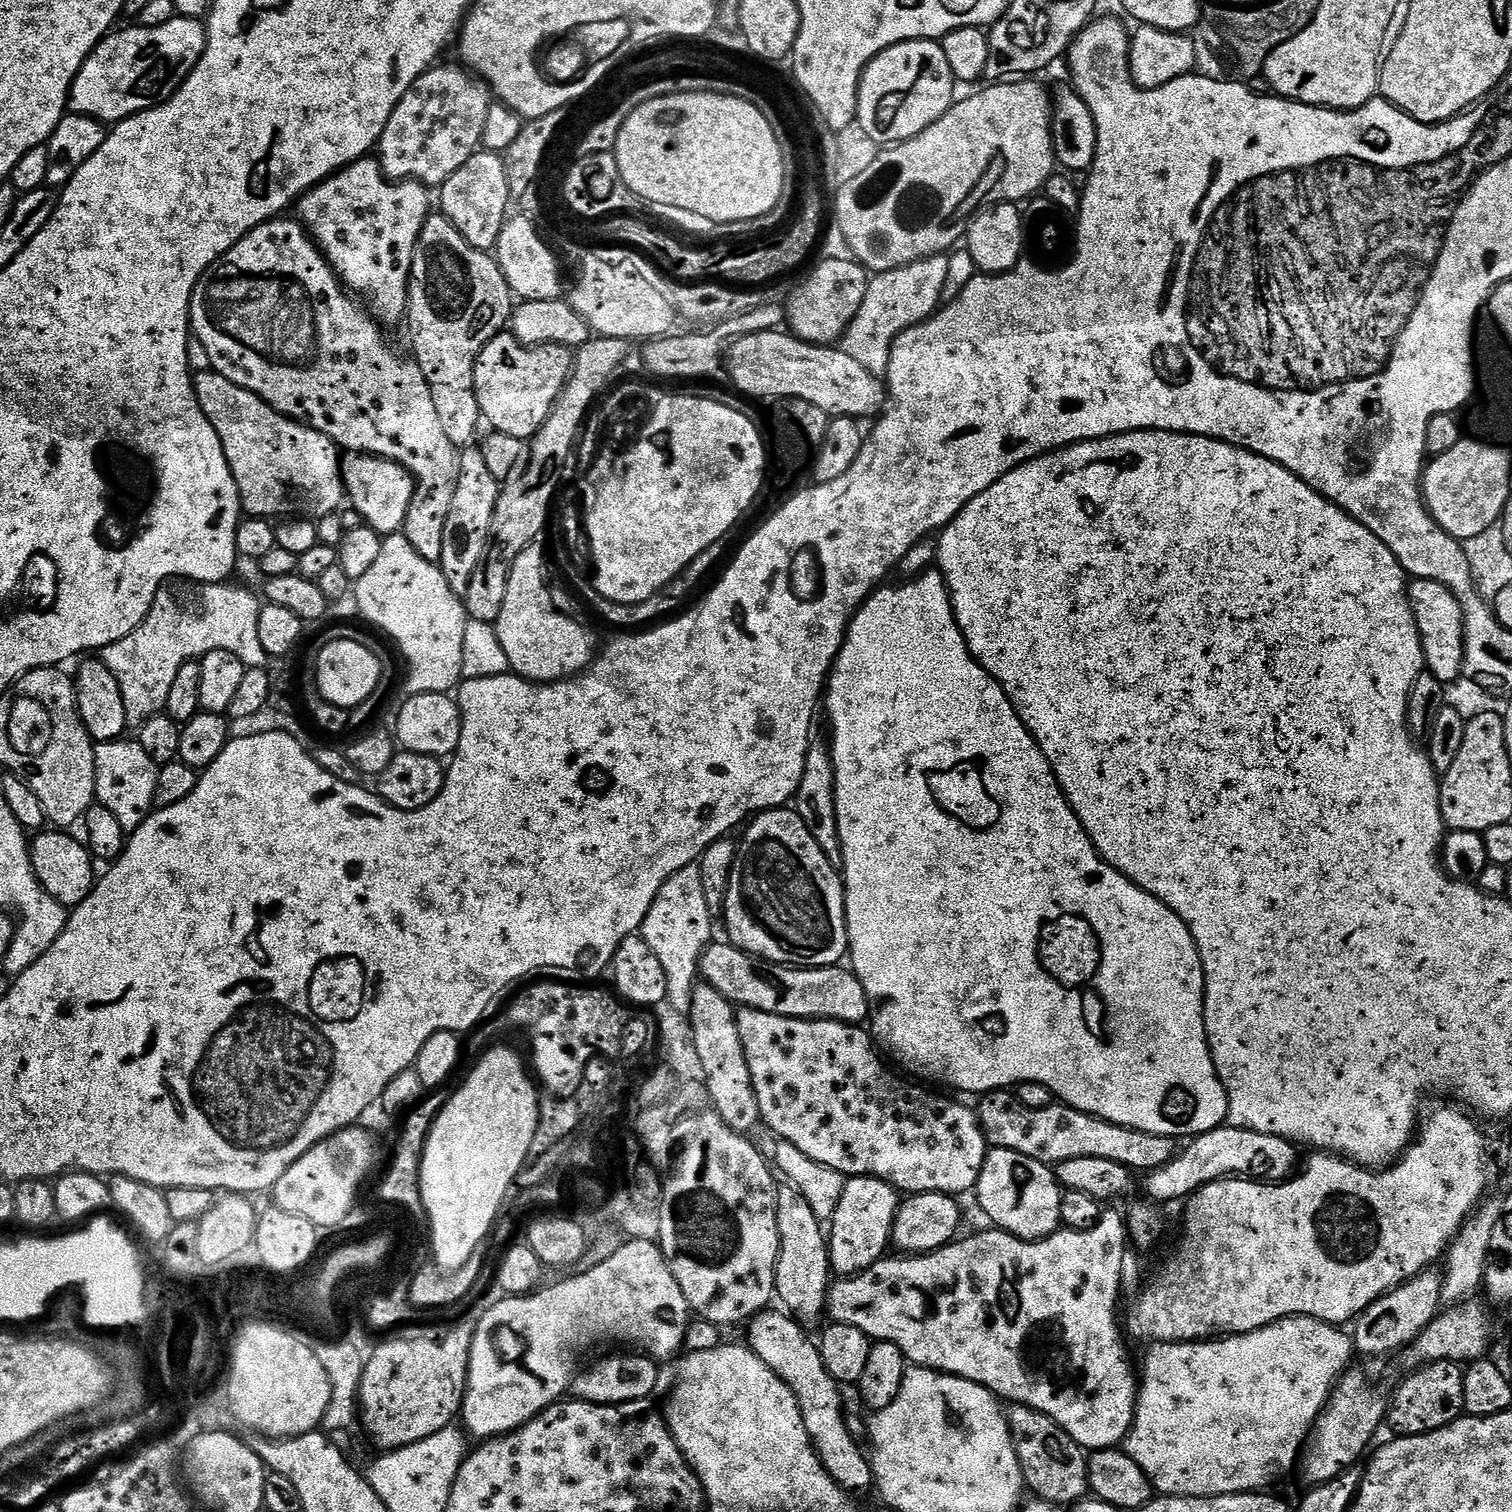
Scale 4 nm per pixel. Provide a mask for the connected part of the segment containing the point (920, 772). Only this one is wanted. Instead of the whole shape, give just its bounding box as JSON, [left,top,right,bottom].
[822,570,1228,1138]

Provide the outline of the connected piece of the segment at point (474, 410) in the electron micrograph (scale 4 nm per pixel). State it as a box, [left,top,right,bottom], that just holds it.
[406,215,513,446]

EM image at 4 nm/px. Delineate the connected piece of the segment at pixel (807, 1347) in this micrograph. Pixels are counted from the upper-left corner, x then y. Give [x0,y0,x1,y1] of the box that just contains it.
[747,1311,874,1494]

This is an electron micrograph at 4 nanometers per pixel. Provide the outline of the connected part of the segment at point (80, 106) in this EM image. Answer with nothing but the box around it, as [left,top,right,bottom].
[68,16,207,122]

